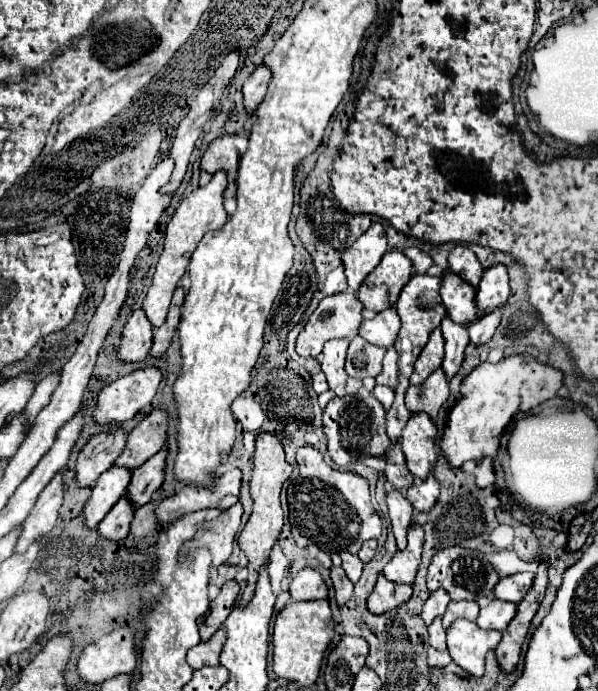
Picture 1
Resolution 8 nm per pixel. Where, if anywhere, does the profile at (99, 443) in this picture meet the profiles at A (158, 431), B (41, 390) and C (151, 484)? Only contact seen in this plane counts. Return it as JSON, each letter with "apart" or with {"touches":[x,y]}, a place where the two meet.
{"A":{"touches":[121,451]},"B":"apart","C":"apart"}

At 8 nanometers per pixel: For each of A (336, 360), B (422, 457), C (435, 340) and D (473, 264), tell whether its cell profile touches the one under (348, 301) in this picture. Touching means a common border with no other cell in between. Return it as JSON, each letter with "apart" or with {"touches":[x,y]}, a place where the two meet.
{"A":{"touches":[331,339]},"B":"apart","C":"apart","D":"apart"}

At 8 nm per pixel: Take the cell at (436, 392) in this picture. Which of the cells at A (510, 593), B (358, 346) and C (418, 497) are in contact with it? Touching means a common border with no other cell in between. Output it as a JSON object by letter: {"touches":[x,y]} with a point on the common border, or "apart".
{"A":"apart","B":"apart","C":"apart"}

